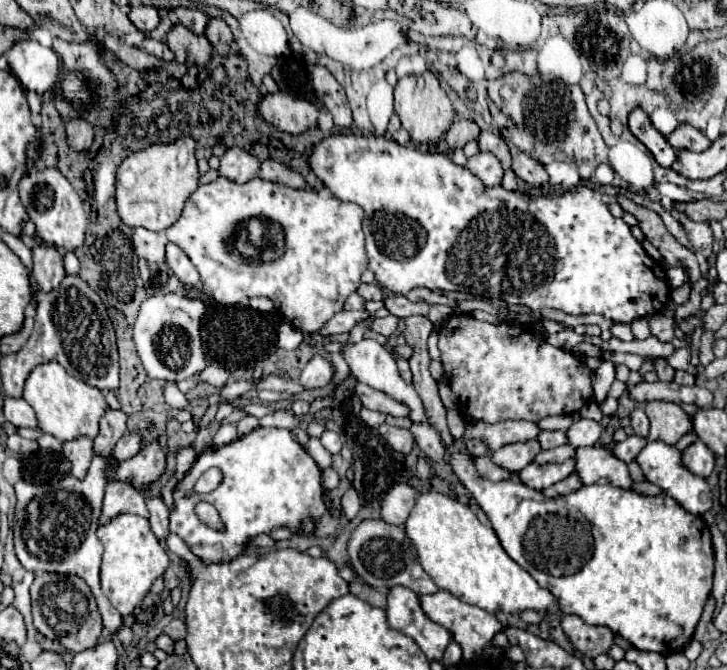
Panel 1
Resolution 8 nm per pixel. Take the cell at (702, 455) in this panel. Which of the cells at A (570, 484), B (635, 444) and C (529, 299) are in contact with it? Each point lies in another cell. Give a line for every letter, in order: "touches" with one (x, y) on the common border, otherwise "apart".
A: apart
B: apart
C: apart

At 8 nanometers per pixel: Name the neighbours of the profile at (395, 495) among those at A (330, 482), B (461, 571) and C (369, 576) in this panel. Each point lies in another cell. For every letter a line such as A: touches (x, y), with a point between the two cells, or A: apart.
A: apart
B: touches (411, 508)
C: touches (390, 524)

